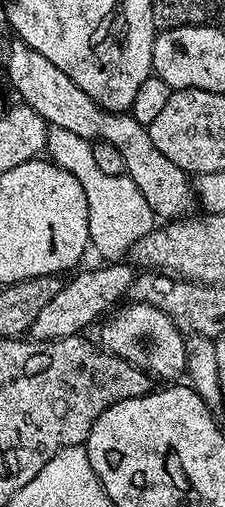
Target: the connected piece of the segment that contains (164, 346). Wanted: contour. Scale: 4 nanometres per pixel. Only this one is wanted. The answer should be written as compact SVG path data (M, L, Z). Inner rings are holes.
M129 302L127 306L121 306L115 314L108 317L113 317L113 319L105 318L99 324L99 327L101 326L100 339L98 338L99 346L103 347L105 351L109 351L112 355L117 355L126 361L130 361L135 367L147 371L149 375L157 380L179 380L176 378L179 375L181 378L185 374L185 336L181 335L170 317L166 313L162 313L162 310L151 307L148 304L136 302Z

